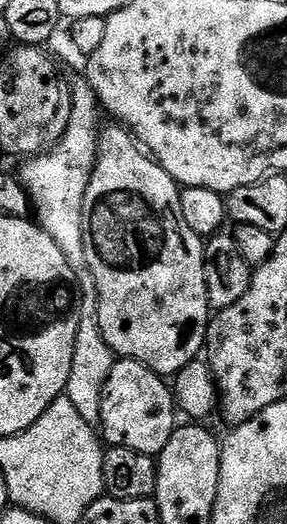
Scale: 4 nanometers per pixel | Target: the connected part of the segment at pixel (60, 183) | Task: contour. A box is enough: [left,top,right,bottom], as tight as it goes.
[19,79,115,426]

